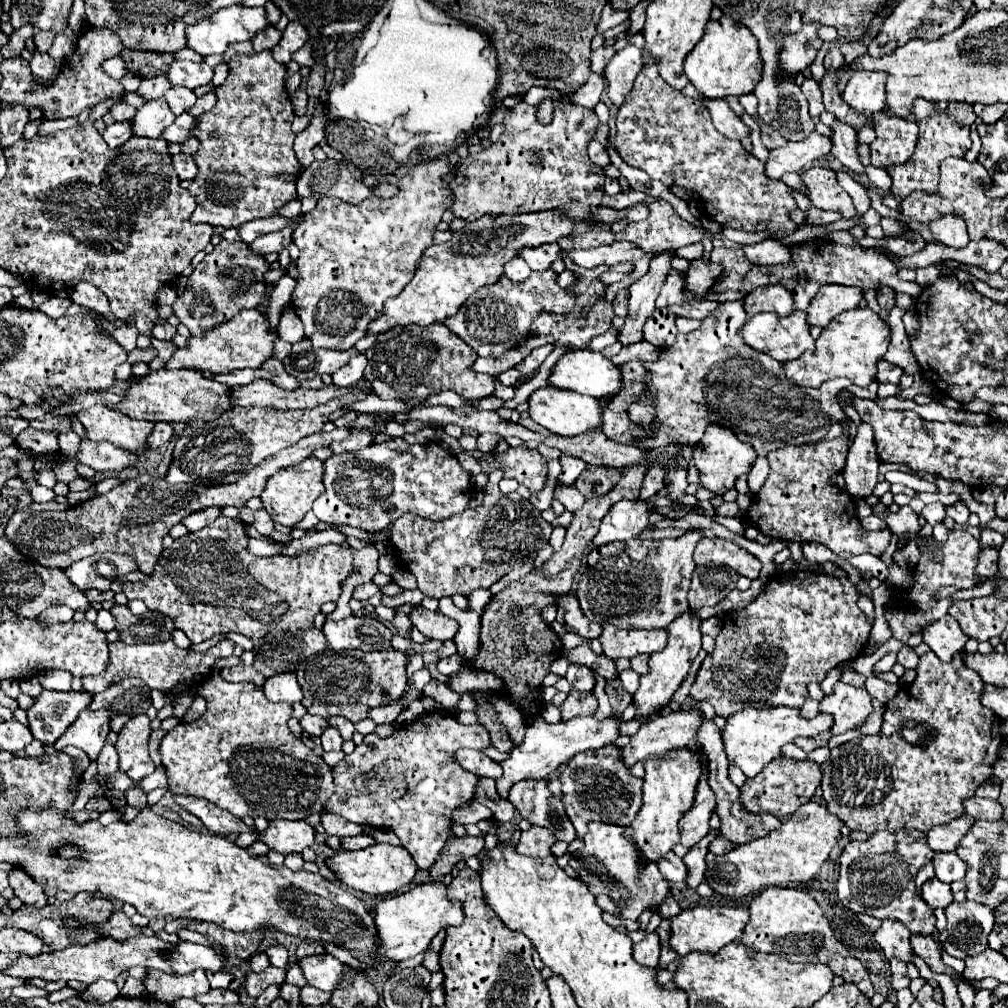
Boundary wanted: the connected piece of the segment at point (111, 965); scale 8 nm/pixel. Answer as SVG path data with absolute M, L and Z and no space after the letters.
M136 936L130 940L114 940L114 938L100 938L96 942L90 942L86 946L68 946L58 952L42 952L40 956L20 956L12 968L6 972L18 978L44 978L44 980L78 980L92 984L100 978L104 980L116 980L122 972L128 972L132 966L144 966L144 968L156 968L166 974L174 974L170 964L166 964L166 956L162 956L164 948L172 948L172 944L160 940L160 938L148 938L148 936Z

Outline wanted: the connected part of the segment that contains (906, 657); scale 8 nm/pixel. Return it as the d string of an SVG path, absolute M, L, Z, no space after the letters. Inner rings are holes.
M904 646L900 652L898 652L898 662L904 666L904 668L916 668L918 664L918 654L910 648L910 646Z

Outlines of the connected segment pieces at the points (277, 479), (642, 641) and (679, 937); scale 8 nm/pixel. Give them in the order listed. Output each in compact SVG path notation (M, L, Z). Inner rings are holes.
M308 458L308 460L300 462L298 466L278 470L266 482L266 488L260 496L264 510L272 516L274 522L280 522L284 526L296 526L306 516L306 512L312 510L314 500L324 492L322 476L324 476L324 466L322 466L322 460L318 460L318 458Z
M604 624L598 640L604 648L604 656L610 660L634 658L638 654L652 654L666 648L666 630L620 630Z
M692 906L682 910L678 916L670 920L672 938L670 946L678 952L678 956L690 952L710 952L716 954L730 942L740 942L742 928L748 922L748 910L744 908L726 908L726 906Z

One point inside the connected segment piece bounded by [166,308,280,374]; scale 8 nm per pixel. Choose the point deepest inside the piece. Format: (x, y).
(247, 341)

